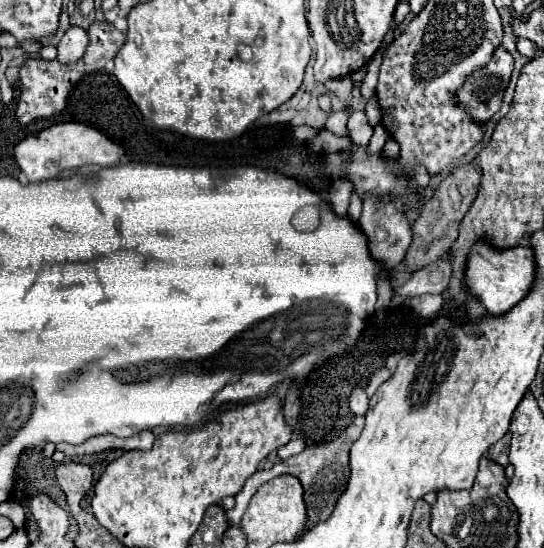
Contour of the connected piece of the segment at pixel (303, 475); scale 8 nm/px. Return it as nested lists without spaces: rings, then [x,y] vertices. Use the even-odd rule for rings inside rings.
[[[353,417],[351,425],[337,439],[333,439],[329,443],[323,443],[323,445],[307,447],[299,455],[293,455],[287,461],[279,461],[267,471],[269,479],[287,473],[287,475],[293,475],[301,481],[301,485],[305,489],[303,497],[305,497],[305,503],[307,503],[307,509],[309,509],[309,527],[307,529],[311,529],[315,523],[327,519],[331,515],[333,507],[335,507],[337,497],[343,493],[343,489],[347,485],[347,477],[349,477],[349,447],[355,439],[359,439],[359,435],[363,431],[363,425],[365,425],[363,417]]]

